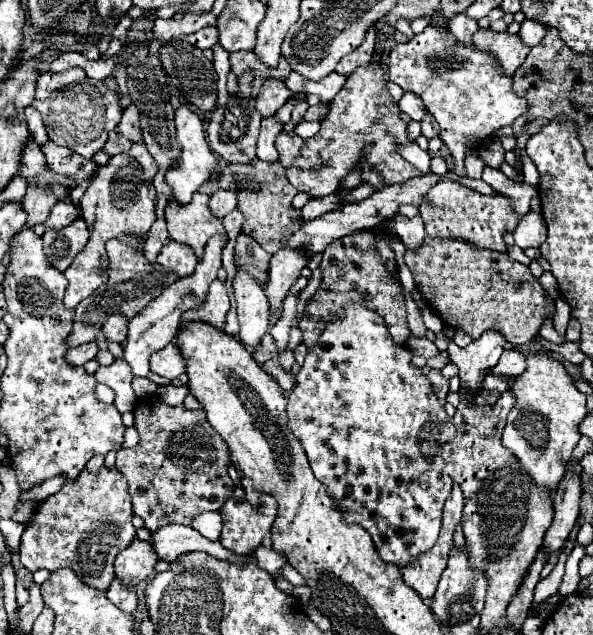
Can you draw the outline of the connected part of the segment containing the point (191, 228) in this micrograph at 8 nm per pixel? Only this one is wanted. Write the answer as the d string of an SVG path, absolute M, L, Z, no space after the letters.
M196 192L192 204L186 204L186 208L176 208L176 204L166 206L170 238L178 244L190 246L198 260L202 260L206 242L212 236L222 236L228 242L228 234L222 222L216 220L216 216L212 216L212 210L208 208L208 200L208 194Z

